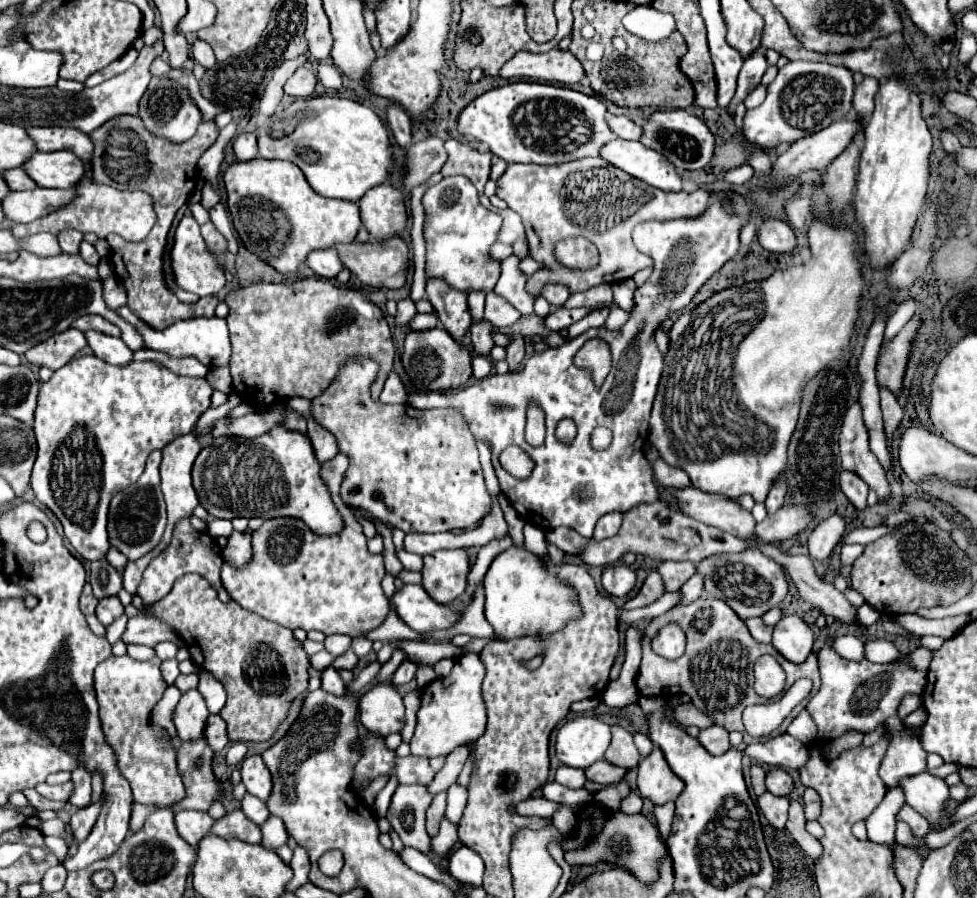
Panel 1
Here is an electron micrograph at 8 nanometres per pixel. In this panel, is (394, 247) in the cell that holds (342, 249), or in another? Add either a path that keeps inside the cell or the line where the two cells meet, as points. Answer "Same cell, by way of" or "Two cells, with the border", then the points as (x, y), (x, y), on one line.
Same cell, by way of (369, 248)

